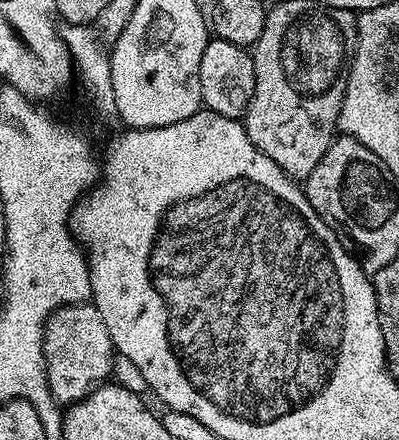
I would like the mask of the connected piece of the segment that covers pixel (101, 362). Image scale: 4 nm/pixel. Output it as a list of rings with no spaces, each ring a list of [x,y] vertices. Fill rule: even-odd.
[[[94,303],[69,304],[55,309],[43,325],[43,355],[47,361],[47,385],[56,404],[70,406],[83,399],[92,388],[104,383],[112,375],[116,353],[109,338],[109,330]]]

